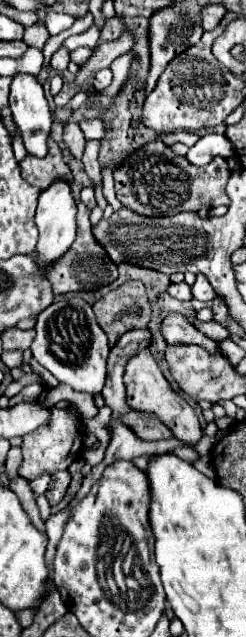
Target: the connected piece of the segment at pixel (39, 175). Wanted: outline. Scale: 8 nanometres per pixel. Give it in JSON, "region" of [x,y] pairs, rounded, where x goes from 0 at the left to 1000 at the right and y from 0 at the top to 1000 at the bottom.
{"region":[[[220,221],[195,224],[195,228],[203,228],[203,237],[195,237],[195,243],[187,243],[179,250],[130,250],[130,243],[114,243],[114,246],[81,256],[98,281],[106,281],[130,294],[146,294],[146,297],[163,297],[163,300],[195,297],[195,294],[203,294],[220,284],[236,284],[236,281],[260,281],[260,284],[293,287],[293,268],[285,268],[285,262],[252,253],[252,237],[244,237],[244,231],[236,231]]]}

